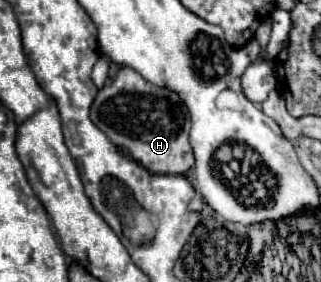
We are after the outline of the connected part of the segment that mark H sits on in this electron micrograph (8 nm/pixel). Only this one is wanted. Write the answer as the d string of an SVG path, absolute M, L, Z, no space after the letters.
M121 68L111 86L103 86L91 104L91 122L105 136L143 168L155 174L185 174L193 164L189 146L189 112L183 100L167 90L147 82L131 68Z

